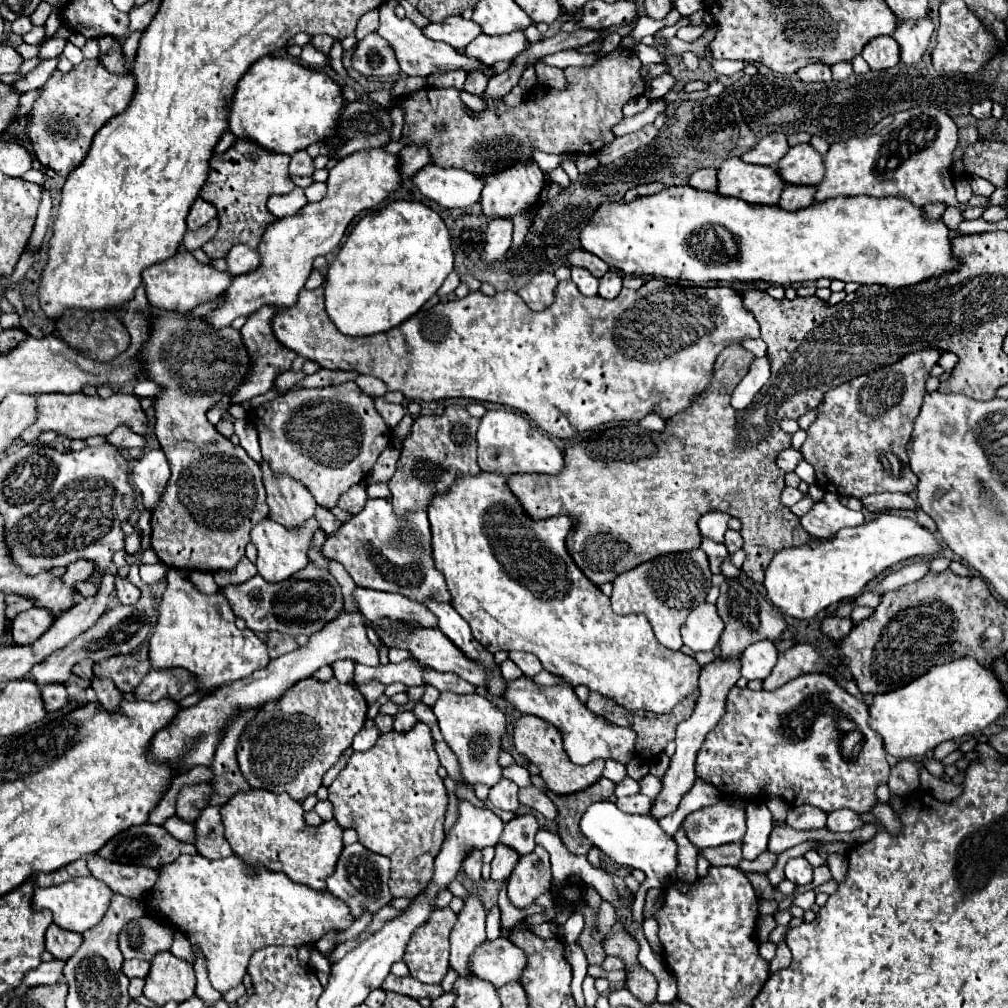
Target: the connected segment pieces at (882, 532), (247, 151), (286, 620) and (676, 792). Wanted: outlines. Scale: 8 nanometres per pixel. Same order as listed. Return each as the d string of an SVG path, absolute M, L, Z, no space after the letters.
M882 516L854 528L842 528L834 538L812 538L812 546L802 544L780 550L766 570L766 592L774 606L784 614L806 620L824 608L862 594L864 586L886 568L918 556L930 556L940 550L936 536L902 516Z
M236 140L230 150L214 154L208 180L200 190L200 198L216 206L220 220L214 242L206 242L202 246L202 250L210 258L226 258L230 248L236 244L248 244L250 248L258 248L266 226L276 220L266 210L266 200L272 194L288 194L290 190L294 190L294 182L288 174L288 162L290 156L264 150L248 140Z
M314 566L302 568L294 578L286 582L270 584L262 576L254 576L242 584L230 584L222 588L232 612L236 618L242 618L246 626L254 632L282 632L290 636L298 634L314 634L322 630L328 622L332 622L342 612L342 592L340 584L328 570L318 570Z
M716 658L716 660L702 668L702 672L700 672L700 698L696 702L696 708L694 708L692 716L688 720L684 720L676 730L676 754L672 756L670 768L666 770L666 774L662 778L660 794L652 800L652 808L650 808L652 818L660 820L660 818L672 814L678 808L684 794L694 784L694 778L696 778L696 772L694 772L696 754L698 754L706 734L722 718L724 706L726 706L726 696L728 696L730 688L738 682L738 678L740 678L740 658Z

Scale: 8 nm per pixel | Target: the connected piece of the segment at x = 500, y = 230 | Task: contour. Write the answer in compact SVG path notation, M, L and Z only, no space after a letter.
M492 218L486 230L486 246L482 252L482 262L492 264L506 254L512 246L512 218Z

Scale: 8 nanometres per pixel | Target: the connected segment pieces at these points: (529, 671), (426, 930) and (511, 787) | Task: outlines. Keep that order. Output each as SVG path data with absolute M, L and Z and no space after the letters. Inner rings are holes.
M508 652L508 658L524 672L524 676L532 678L534 674L538 674L542 670L542 664L538 662L538 658L534 658L532 654L526 652Z
M446 906L446 908L438 908L430 914L430 918L418 926L418 930L414 930L414 934L410 936L406 950L404 950L404 962L410 970L410 976L414 976L416 980L424 982L424 984L440 984L442 978L446 976L448 970L448 952L450 952L450 944L448 944L448 934L452 930L456 922L456 914Z
M500 780L496 786L490 788L490 802L496 808L516 812L516 808L520 806L520 802L518 802L518 786L514 782L510 782L510 780Z

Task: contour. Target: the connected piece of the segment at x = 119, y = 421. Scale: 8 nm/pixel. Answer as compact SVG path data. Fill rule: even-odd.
M82 392L76 394L42 394L38 400L38 420L27 428L21 435L26 444L34 442L40 432L54 430L66 438L88 438L88 436L106 436L118 426L128 426L132 432L146 436L148 434L148 418L140 408L140 400L134 394L112 394L110 398L86 396Z

